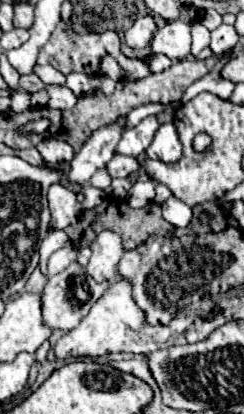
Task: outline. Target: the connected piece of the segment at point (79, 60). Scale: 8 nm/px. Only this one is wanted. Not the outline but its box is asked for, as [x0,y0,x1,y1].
[38,22,150,80]

